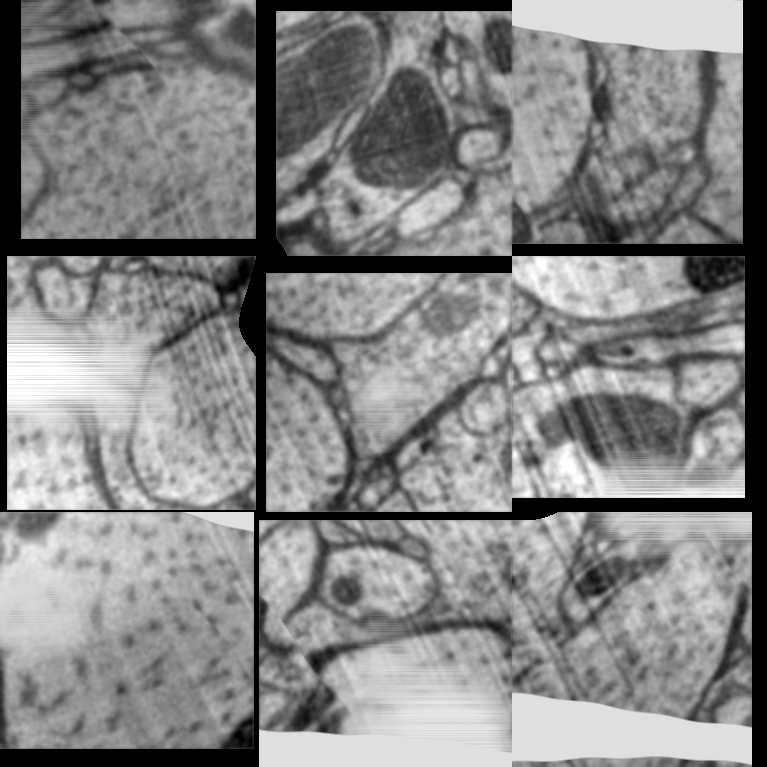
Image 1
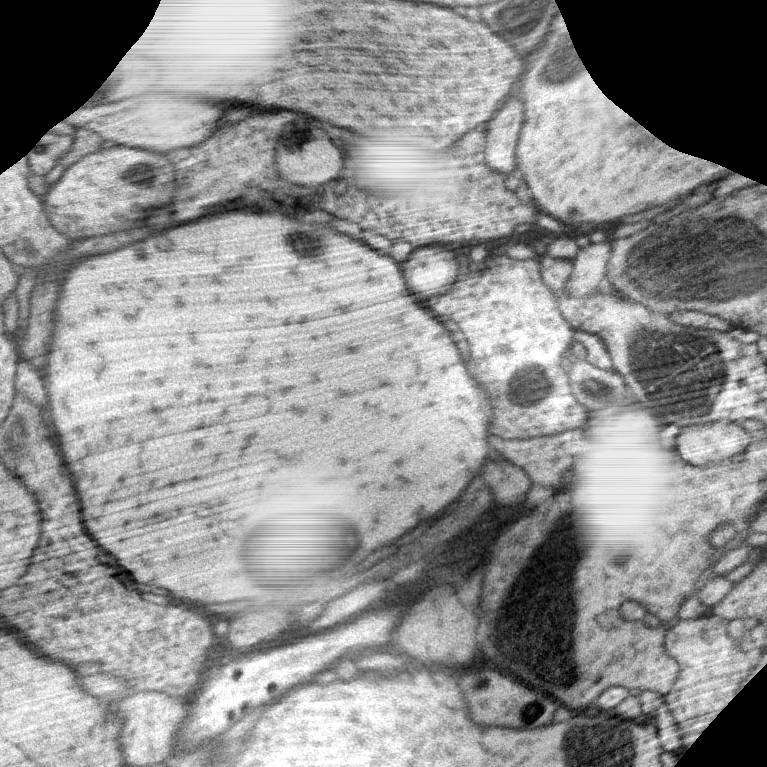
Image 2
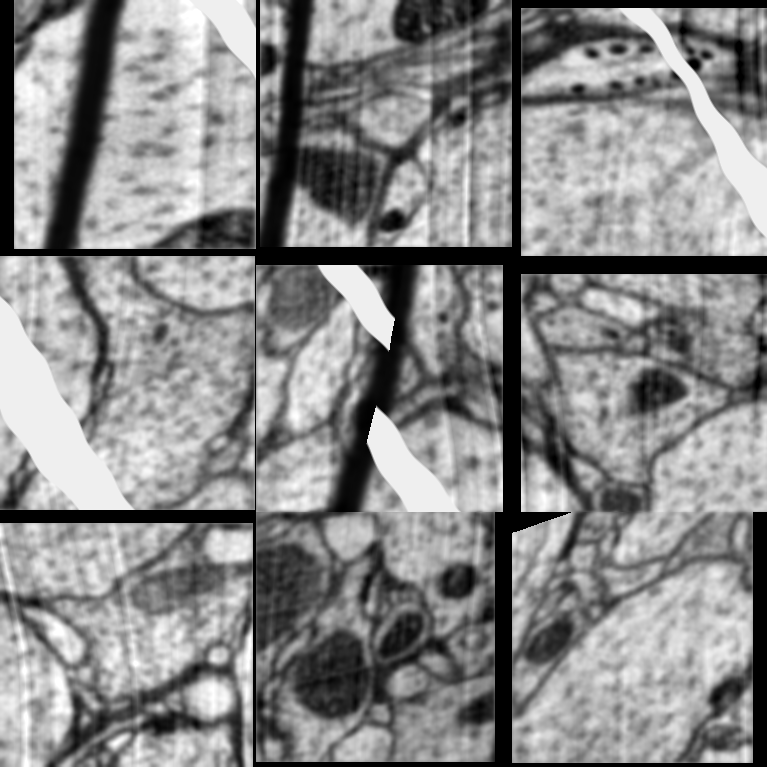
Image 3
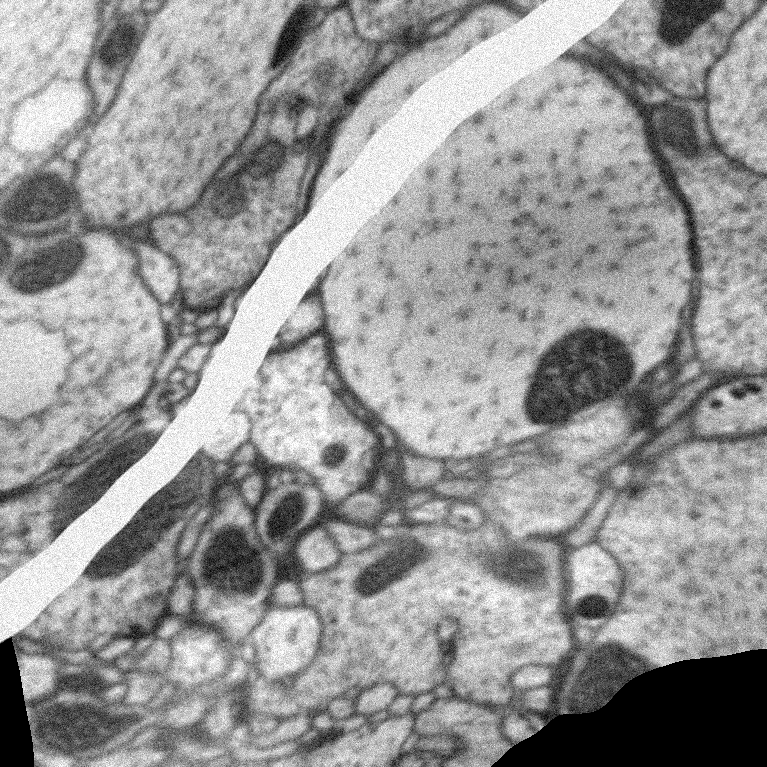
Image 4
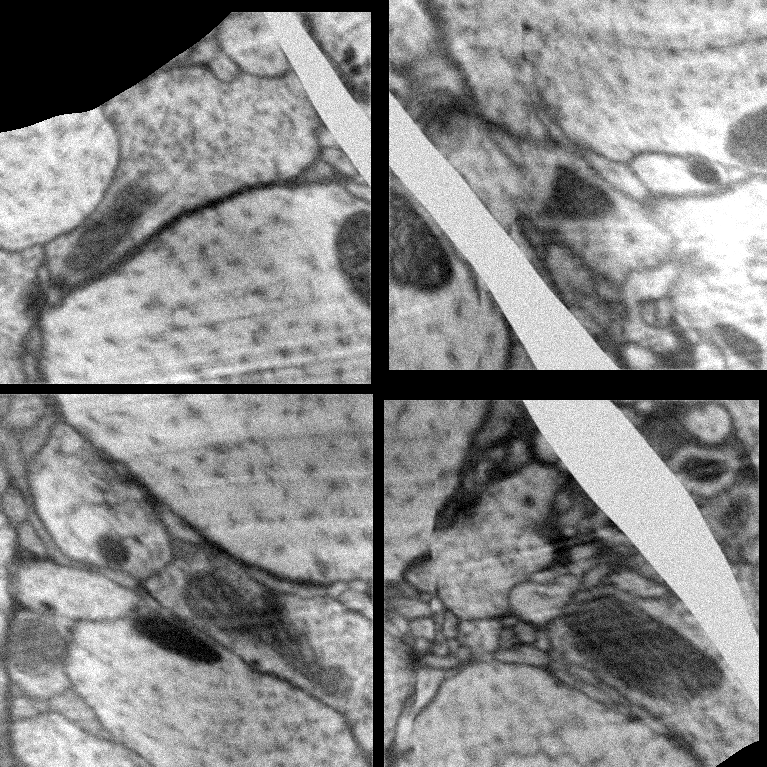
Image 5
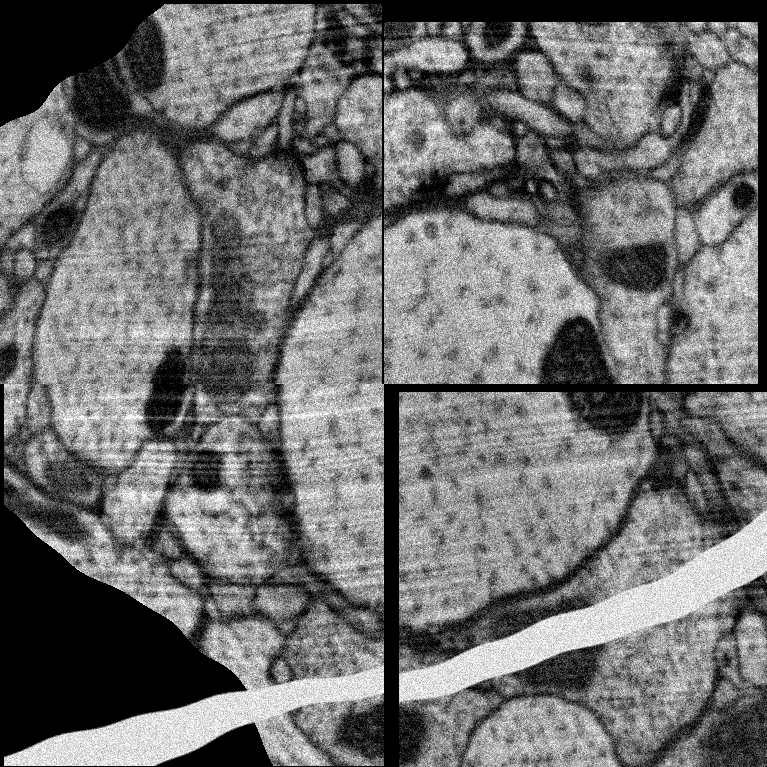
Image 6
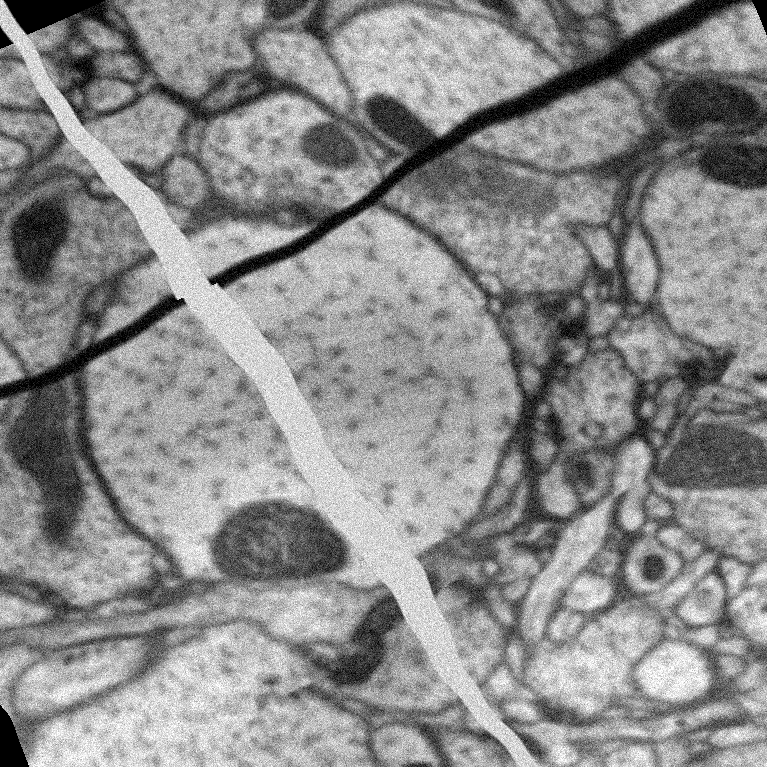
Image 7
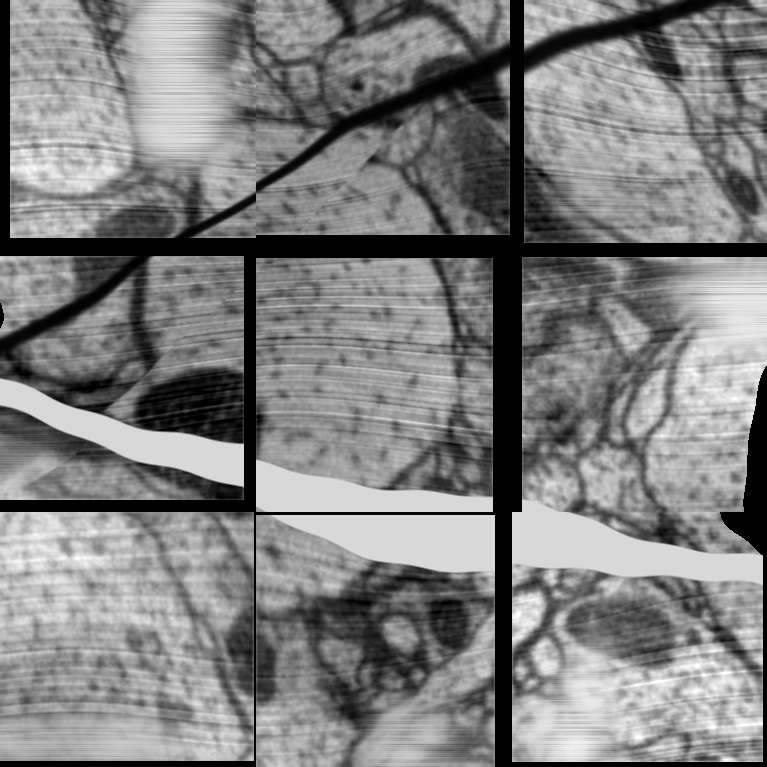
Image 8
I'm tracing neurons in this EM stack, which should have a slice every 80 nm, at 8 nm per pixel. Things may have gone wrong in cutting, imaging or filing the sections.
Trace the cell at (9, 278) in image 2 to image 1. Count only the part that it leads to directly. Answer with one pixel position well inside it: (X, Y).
(68, 298)

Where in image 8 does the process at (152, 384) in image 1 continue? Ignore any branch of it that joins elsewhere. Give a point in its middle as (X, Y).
(55, 105)

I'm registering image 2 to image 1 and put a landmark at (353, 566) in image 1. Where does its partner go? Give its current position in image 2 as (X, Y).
(108, 168)

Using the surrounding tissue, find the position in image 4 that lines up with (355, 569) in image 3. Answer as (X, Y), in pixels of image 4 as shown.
(224, 458)

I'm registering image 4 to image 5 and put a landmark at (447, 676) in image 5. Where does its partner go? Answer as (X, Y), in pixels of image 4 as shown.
(164, 316)

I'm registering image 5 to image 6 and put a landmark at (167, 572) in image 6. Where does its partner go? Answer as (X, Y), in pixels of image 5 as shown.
(0, 521)

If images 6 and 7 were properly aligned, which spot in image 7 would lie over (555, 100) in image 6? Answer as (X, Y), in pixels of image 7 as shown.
(567, 603)

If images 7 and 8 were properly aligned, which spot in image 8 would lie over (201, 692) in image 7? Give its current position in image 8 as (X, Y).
(67, 586)

